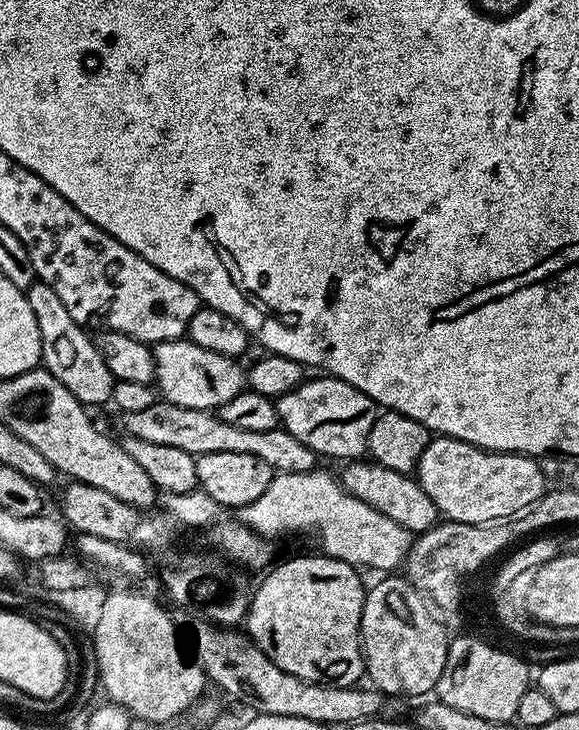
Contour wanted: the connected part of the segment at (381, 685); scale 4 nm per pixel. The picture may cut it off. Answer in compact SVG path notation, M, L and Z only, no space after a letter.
M388 574L376 585L369 587L364 594L364 605L360 615L360 650L364 654L364 671L371 687L385 696L424 696L435 693L438 678L446 666L446 654L450 635L439 624L441 621L434 615L427 599L408 579L400 574Z

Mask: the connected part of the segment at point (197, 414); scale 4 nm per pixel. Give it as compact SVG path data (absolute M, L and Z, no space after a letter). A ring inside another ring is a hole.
M157 402L146 406L146 410L134 410L123 413L124 432L134 438L142 438L142 442L154 442L157 446L178 446L178 450L186 450L191 456L202 454L254 454L254 458L262 458L262 462L269 464L276 472L289 472L290 474L302 474L313 471L317 467L318 457L306 442L298 442L294 434L277 426L274 430L242 430L230 422L226 422L215 411L190 410L190 406L174 406L167 402Z

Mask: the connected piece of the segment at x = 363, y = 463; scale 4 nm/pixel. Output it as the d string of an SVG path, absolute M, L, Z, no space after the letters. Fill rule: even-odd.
M361 458L343 465L338 472L338 479L354 498L366 502L366 506L374 506L378 514L386 514L386 518L394 518L398 526L402 526L410 534L419 534L430 530L441 519L438 506L434 506L434 498L422 490L420 481L411 475L398 470L386 470L386 466Z

